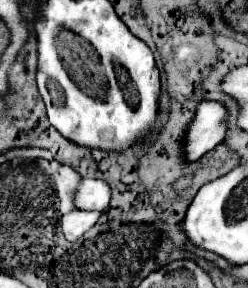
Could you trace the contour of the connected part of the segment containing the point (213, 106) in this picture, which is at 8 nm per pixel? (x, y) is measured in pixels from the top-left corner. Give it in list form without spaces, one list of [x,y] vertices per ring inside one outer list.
[[[204,100],[198,106],[196,116],[188,126],[188,132],[184,138],[184,144],[186,144],[184,156],[188,158],[188,162],[196,162],[202,154],[210,152],[216,144],[224,140],[228,130],[228,116],[230,112],[224,102]]]

